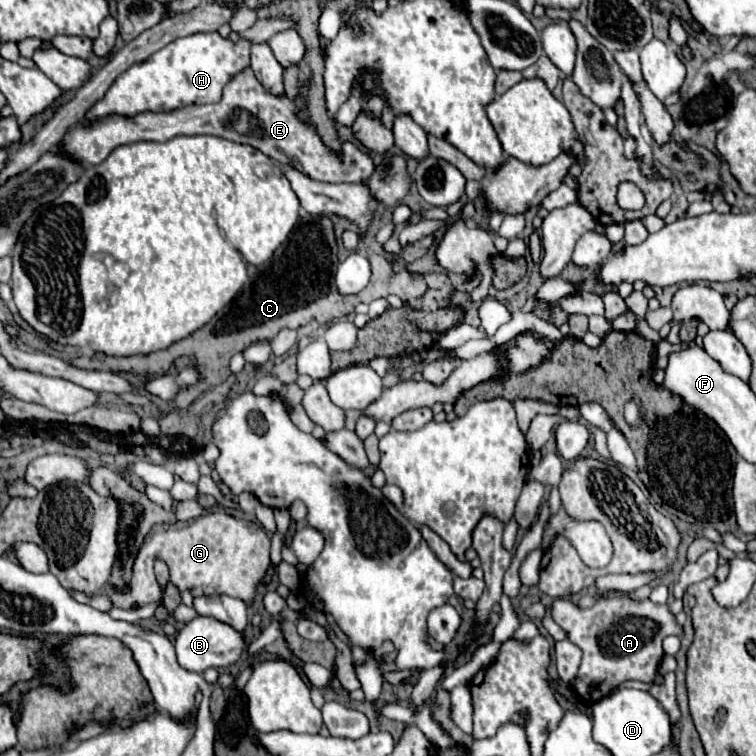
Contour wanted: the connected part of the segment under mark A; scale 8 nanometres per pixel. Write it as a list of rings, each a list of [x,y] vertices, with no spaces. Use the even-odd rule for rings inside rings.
[[[602,592],[598,594],[598,602],[588,610],[578,610],[578,606],[564,598],[558,598],[552,604],[552,618],[566,630],[568,640],[584,652],[574,692],[586,702],[596,702],[628,680],[652,684],[664,658],[662,640],[666,636],[684,636],[684,628],[676,622],[676,614],[672,614],[668,606],[658,606],[650,600],[634,602],[630,598],[602,598]]]

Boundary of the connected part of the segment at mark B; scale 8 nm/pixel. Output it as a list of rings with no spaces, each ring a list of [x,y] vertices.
[[[196,616],[178,632],[174,646],[176,646],[178,662],[182,668],[192,670],[192,672],[204,672],[206,668],[226,668],[226,666],[236,664],[246,648],[246,640],[244,640],[244,632],[234,630],[232,626],[216,618]]]

